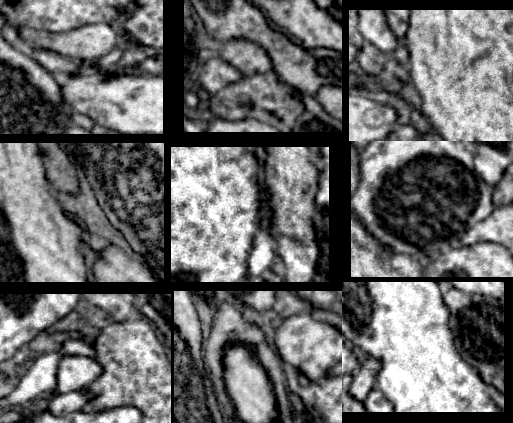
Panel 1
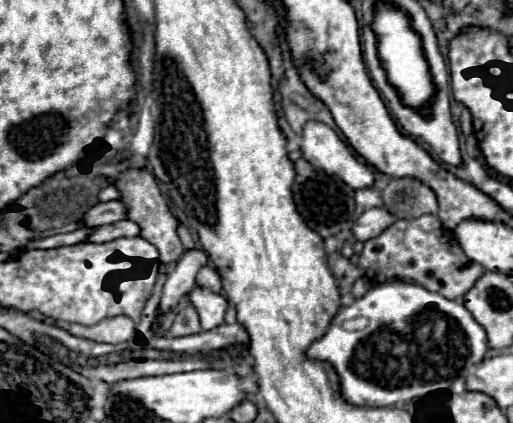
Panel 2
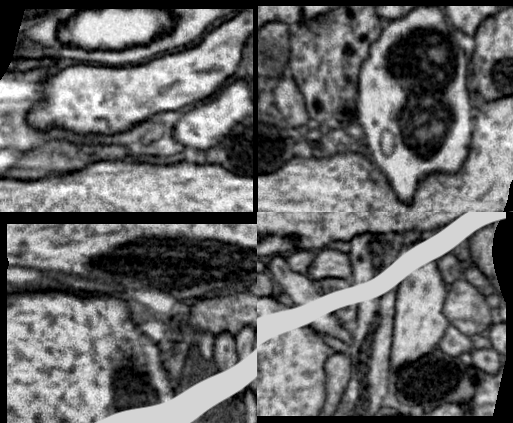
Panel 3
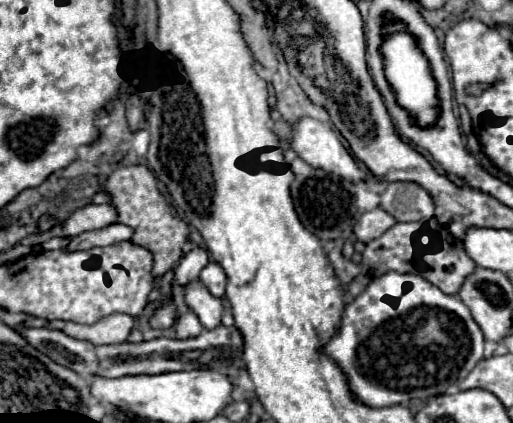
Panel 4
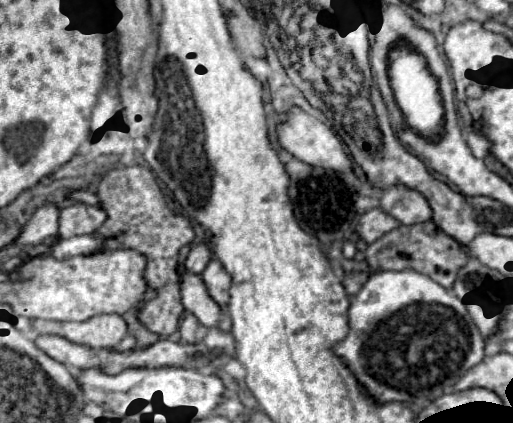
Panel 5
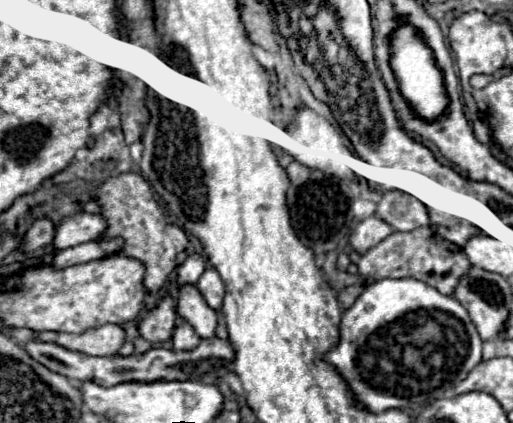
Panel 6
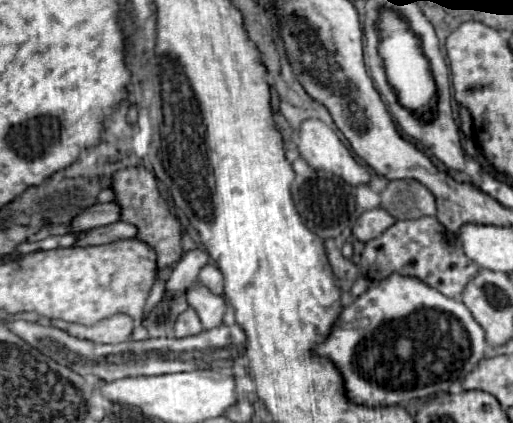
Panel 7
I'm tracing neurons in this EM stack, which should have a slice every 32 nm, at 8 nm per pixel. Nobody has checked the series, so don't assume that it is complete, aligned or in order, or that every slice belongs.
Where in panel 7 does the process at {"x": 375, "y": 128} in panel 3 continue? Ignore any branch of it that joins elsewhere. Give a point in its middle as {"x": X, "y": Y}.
{"x": 402, "y": 342}

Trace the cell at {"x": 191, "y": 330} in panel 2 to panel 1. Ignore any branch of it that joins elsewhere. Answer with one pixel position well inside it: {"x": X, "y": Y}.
{"x": 372, "y": 61}

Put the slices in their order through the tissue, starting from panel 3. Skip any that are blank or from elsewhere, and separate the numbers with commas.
3, 2, 7, 4, 6, 5, 1

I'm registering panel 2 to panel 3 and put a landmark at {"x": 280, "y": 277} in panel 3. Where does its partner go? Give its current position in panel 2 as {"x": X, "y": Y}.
{"x": 184, "y": 264}

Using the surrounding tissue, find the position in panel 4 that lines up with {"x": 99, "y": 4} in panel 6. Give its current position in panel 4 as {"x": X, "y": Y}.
{"x": 93, "y": 16}

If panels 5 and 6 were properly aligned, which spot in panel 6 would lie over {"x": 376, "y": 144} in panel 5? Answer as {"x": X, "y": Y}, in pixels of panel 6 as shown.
{"x": 379, "y": 138}

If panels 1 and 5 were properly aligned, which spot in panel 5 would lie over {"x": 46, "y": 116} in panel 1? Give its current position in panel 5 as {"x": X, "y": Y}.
{"x": 54, "y": 405}

